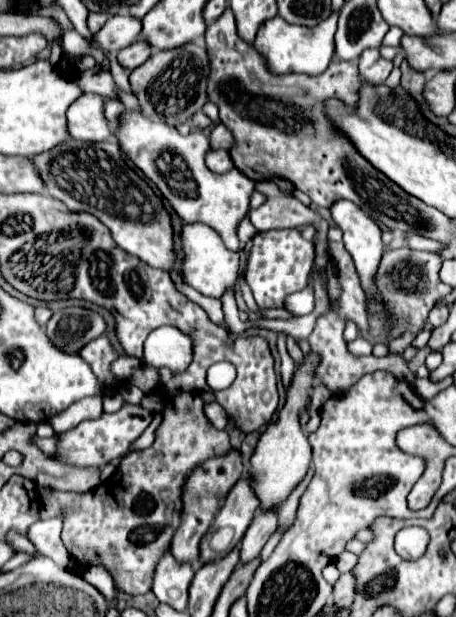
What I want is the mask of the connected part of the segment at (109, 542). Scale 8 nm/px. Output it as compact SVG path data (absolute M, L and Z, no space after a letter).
M182 392L166 402L162 422L150 448L134 450L124 456L112 478L92 492L72 494L46 490L40 496L40 518L62 516L62 542L70 556L86 566L104 566L112 572L118 592L130 596L148 594L154 568L168 550L176 528L180 526L180 492L186 476L204 460L222 456L230 450L226 430L214 428L204 416L200 394Z

